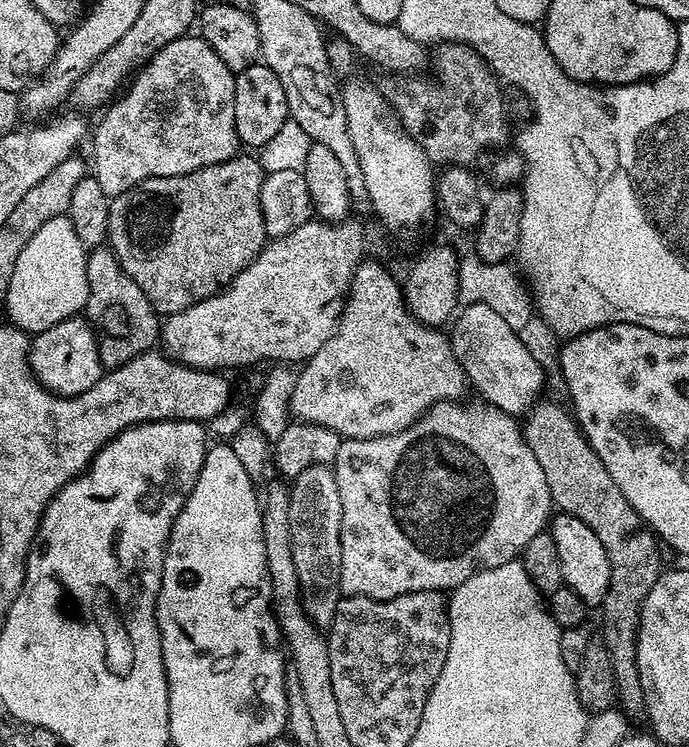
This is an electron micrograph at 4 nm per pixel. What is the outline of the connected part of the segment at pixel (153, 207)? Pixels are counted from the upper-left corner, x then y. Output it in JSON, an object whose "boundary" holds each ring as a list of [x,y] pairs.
{"boundary":[[[237,154],[230,157],[226,162],[218,162],[214,166],[199,168],[186,174],[177,176],[155,176],[149,180],[144,180],[138,186],[126,190],[122,194],[111,197],[109,202],[109,228],[107,243],[110,245],[112,252],[118,258],[122,270],[142,286],[142,294],[150,298],[150,302],[156,308],[157,313],[171,314],[181,312],[214,294],[223,292],[224,288],[231,284],[232,280],[242,271],[249,262],[260,253],[266,241],[269,239],[266,234],[266,226],[262,222],[262,206],[260,205],[260,195],[262,194],[262,184],[266,175],[264,167],[261,166],[259,159],[252,154]]]}

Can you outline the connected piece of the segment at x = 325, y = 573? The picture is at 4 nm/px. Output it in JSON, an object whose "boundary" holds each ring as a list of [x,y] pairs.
{"boundary":[[[315,464],[296,476],[290,484],[290,530],[292,531],[292,549],[294,550],[294,570],[298,570],[300,583],[300,601],[310,619],[317,628],[324,630],[332,623],[336,608],[340,605],[340,567],[342,566],[342,498],[338,498],[336,473],[329,465]]]}

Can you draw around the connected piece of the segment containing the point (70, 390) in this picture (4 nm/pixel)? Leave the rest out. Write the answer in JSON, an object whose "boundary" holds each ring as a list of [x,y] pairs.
{"boundary":[[[83,315],[71,316],[45,332],[37,332],[28,345],[28,365],[36,381],[55,396],[77,396],[94,382],[98,382],[106,369],[96,349],[96,334]]]}

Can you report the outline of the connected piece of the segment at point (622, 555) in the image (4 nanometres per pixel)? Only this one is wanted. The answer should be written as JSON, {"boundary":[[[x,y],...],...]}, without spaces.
{"boundary":[[[547,398],[533,404],[522,420],[524,437],[530,450],[534,450],[534,458],[538,458],[538,466],[542,466],[542,474],[546,474],[546,486],[550,486],[553,505],[559,511],[570,514],[574,518],[582,518],[582,522],[586,522],[586,526],[590,526],[590,530],[594,530],[598,542],[602,542],[602,550],[606,550],[606,558],[610,558],[610,586],[606,590],[603,602],[598,605],[600,624],[604,627],[602,643],[610,654],[610,666],[614,670],[616,698],[620,711],[627,715],[629,721],[643,721],[646,709],[642,678],[638,674],[638,662],[636,661],[636,639],[640,633],[642,602],[646,602],[646,594],[650,594],[654,582],[658,582],[662,571],[661,545],[652,529],[636,513],[634,506],[630,506],[630,502],[626,502],[626,494],[622,494],[622,490],[618,490],[614,478],[610,478],[610,470],[606,470],[606,466],[602,466],[602,458],[598,458],[596,451],[588,444],[579,424],[576,423],[575,415],[565,405],[564,408]]]}

